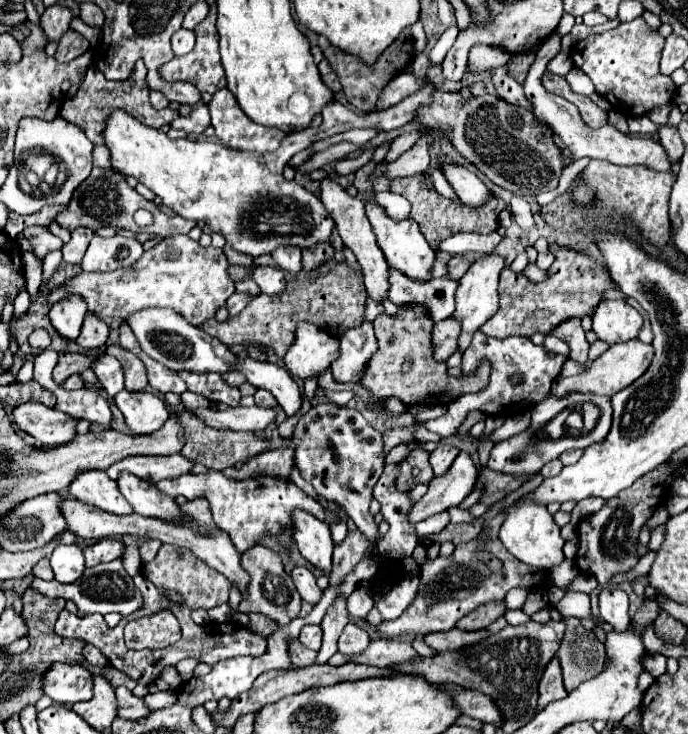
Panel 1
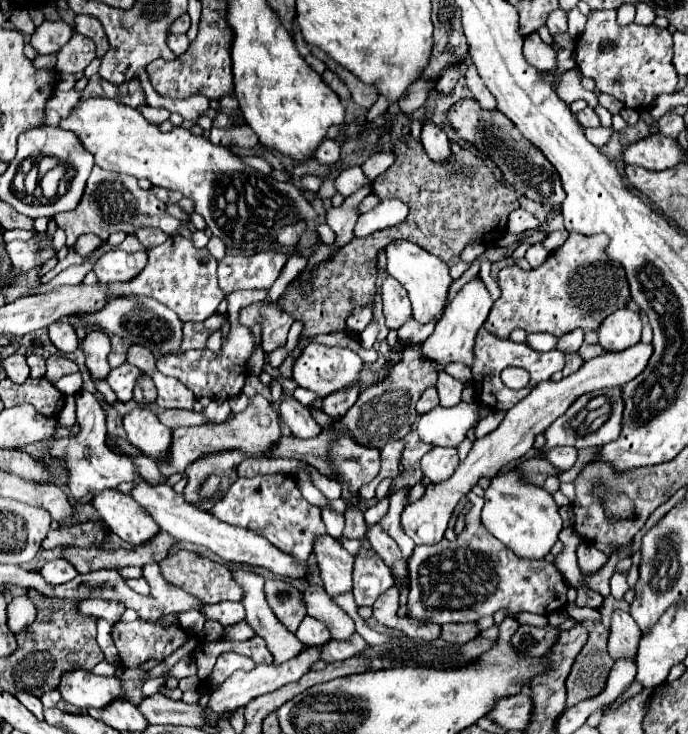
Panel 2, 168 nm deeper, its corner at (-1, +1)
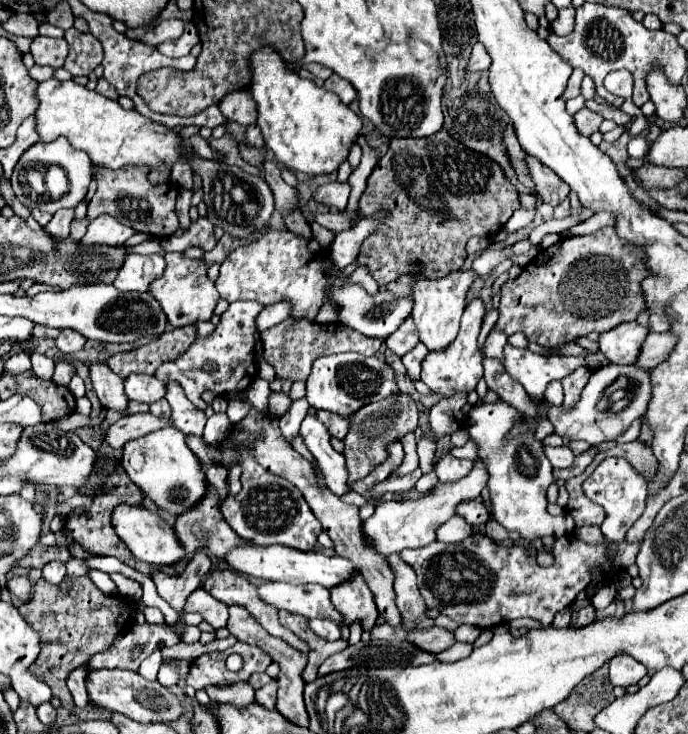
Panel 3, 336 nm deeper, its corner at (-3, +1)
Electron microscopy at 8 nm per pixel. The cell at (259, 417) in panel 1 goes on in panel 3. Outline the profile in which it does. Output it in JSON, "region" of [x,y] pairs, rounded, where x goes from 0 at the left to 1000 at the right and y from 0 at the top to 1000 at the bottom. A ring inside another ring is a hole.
{"region":[[[221,563],[186,565],[186,568],[177,568],[174,574],[169,574],[166,579],[160,579],[148,590],[145,601],[154,601],[160,609],[174,612],[186,601],[201,598],[201,595],[206,595],[206,593],[212,593],[218,587],[235,584],[235,582],[247,582],[247,571],[233,571],[233,568],[224,568]]]}

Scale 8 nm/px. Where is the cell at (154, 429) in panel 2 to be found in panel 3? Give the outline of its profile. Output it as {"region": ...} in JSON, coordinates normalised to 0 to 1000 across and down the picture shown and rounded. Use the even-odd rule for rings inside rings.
{"region":[[[243,582],[238,587],[189,601],[189,606],[180,609],[177,634],[186,650],[212,672],[212,677],[227,685],[227,691],[259,704],[297,680],[302,669],[302,653],[288,623],[270,606],[270,595],[253,582]]]}

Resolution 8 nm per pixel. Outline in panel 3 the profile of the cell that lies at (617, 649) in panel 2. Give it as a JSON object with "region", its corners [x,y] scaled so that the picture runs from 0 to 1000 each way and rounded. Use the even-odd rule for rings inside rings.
{"region":[[[892,895],[887,901],[887,931],[892,936],[919,936],[939,920],[936,906],[919,895]]]}

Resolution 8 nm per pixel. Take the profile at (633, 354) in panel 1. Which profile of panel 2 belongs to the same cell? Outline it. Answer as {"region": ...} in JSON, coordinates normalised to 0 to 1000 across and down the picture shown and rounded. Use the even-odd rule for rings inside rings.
{"region":[[[924,467],[924,470],[919,470],[919,473],[907,475],[907,478],[890,478],[890,481],[878,481],[872,486],[863,486],[858,492],[849,492],[849,497],[837,508],[820,514],[817,519],[782,522],[767,541],[753,546],[735,563],[735,568],[724,579],[724,584],[718,584],[706,595],[689,601],[689,609],[680,617],[677,628],[672,628],[666,634],[666,639],[660,642],[660,647],[654,653],[640,655],[640,658],[625,658],[610,683],[587,691],[587,696],[584,696],[587,726],[593,732],[599,732],[605,743],[631,743],[631,740],[637,740],[645,732],[645,723],[651,718],[657,693],[695,658],[698,650],[712,650],[715,653],[733,634],[738,634],[738,631],[744,631],[750,625],[759,625],[773,612],[776,595],[782,590],[791,590],[791,584],[805,571],[820,565],[826,552],[831,546],[837,546],[843,538],[860,535],[860,533],[875,533],[875,530],[884,530],[884,527],[904,527],[916,516],[930,511],[936,505],[945,484],[948,484],[948,470]]]}

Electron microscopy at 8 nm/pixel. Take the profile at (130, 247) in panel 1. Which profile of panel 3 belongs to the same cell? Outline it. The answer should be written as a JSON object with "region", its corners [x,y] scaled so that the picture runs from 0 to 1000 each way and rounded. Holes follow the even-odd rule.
{"region":[[[186,347],[163,386],[174,396],[215,396],[218,386],[235,377],[241,353],[235,347]]]}

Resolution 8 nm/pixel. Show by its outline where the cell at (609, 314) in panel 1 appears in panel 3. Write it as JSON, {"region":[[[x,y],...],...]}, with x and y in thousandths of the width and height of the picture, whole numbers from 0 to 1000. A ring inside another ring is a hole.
{"region":[[[924,437],[898,443],[895,448],[872,456],[872,478],[895,497],[919,497],[933,478],[939,456],[942,448]]]}

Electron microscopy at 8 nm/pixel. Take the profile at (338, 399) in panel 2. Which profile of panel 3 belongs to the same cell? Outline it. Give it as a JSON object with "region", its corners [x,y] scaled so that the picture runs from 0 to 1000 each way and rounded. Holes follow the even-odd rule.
{"region":[[[462,560],[462,571],[471,576],[471,582],[477,584],[477,590],[488,598],[500,598],[506,593],[506,576],[497,568],[488,568],[485,563],[471,563]]]}

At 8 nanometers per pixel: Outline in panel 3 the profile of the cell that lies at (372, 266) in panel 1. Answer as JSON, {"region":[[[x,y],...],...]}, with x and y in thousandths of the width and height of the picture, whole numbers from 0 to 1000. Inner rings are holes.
{"region":[[[599,435],[587,437],[587,443],[581,443],[581,448],[576,454],[570,454],[570,459],[561,462],[561,470],[578,486],[587,486],[593,478],[599,478],[608,470],[608,448],[605,448],[602,437]]]}

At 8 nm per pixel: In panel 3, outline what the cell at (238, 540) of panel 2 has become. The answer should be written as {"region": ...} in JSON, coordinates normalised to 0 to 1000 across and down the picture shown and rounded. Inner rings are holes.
{"region":[[[360,740],[358,745],[337,748],[337,753],[331,753],[331,759],[328,759],[328,767],[340,778],[360,783],[360,786],[378,786],[378,789],[390,789],[390,792],[413,792],[413,794],[427,794],[427,797],[462,794],[477,802],[497,797],[497,794],[509,792],[512,786],[523,783],[523,775],[500,759],[491,759],[491,756],[474,759],[468,753],[453,753],[453,751],[442,753],[442,751],[430,751],[422,745],[410,745],[410,743],[378,745],[378,743]]]}

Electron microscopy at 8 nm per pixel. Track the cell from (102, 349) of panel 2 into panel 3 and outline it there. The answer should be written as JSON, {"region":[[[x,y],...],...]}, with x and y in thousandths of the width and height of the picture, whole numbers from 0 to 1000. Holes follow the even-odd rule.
{"region":[[[137,495],[131,503],[131,516],[140,530],[142,544],[174,565],[186,565],[186,541],[180,538],[180,516],[169,514],[154,495]]]}

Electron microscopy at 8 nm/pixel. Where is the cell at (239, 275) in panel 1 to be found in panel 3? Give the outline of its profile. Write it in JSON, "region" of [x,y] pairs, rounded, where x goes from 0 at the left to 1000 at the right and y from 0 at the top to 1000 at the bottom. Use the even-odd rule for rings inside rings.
{"region":[[[552,287],[547,296],[523,298],[517,309],[491,317],[483,328],[483,342],[471,350],[453,347],[448,342],[448,328],[419,312],[392,312],[390,334],[369,331],[366,337],[343,337],[320,361],[320,377],[314,383],[314,394],[323,407],[337,410],[375,410],[381,416],[395,413],[419,413],[422,432],[427,437],[448,435],[456,440],[462,424],[474,410],[491,418],[491,437],[497,443],[515,446],[526,456],[535,459],[564,459],[570,456],[599,426],[599,405],[576,405],[561,394],[552,394],[547,402],[535,402],[517,386],[509,386],[506,377],[491,377],[491,372],[515,356],[515,345],[523,342],[526,328],[538,320],[552,301],[558,301],[561,290]]]}

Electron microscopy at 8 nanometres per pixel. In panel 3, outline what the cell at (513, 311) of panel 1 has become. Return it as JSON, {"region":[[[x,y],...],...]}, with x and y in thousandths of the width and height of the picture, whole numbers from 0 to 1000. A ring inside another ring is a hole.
{"region":[[[881,309],[869,312],[858,320],[834,320],[811,328],[808,334],[788,339],[756,372],[753,380],[741,380],[730,391],[727,407],[727,432],[721,446],[735,456],[762,454],[767,465],[782,467],[788,473],[811,473],[817,467],[834,465],[858,451],[881,454],[901,440],[924,437],[924,432],[939,424],[939,407],[933,396],[933,383],[942,377],[942,366],[936,361],[936,339],[895,320],[895,312]]]}

